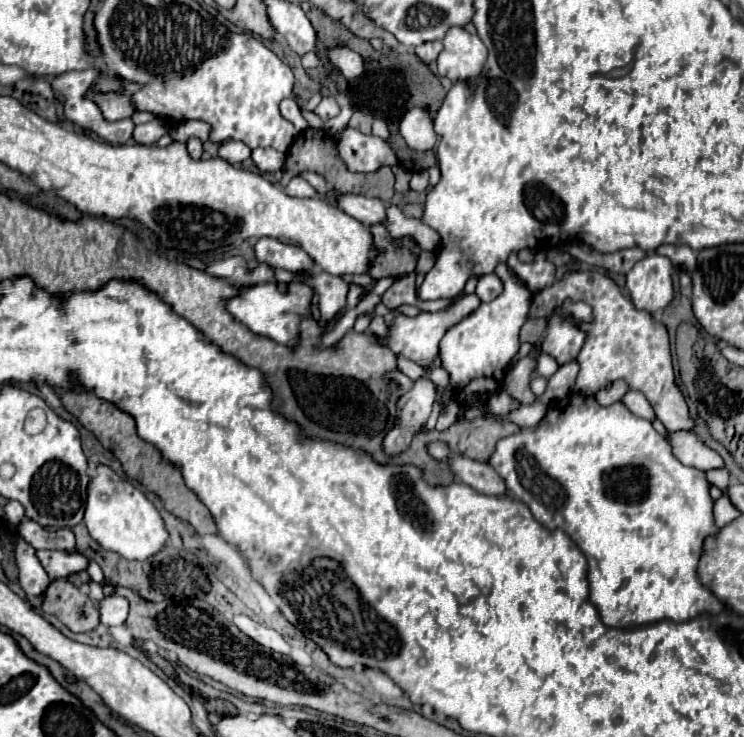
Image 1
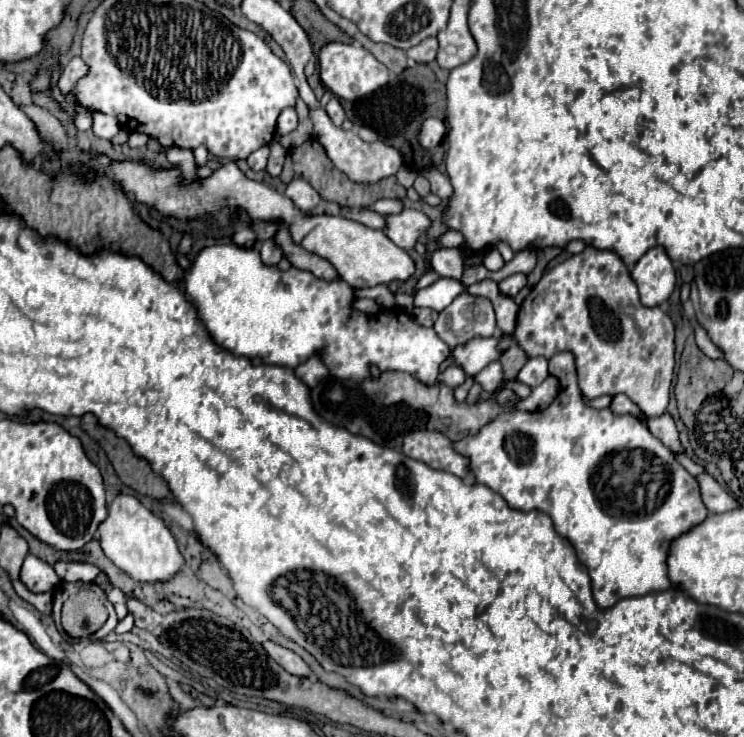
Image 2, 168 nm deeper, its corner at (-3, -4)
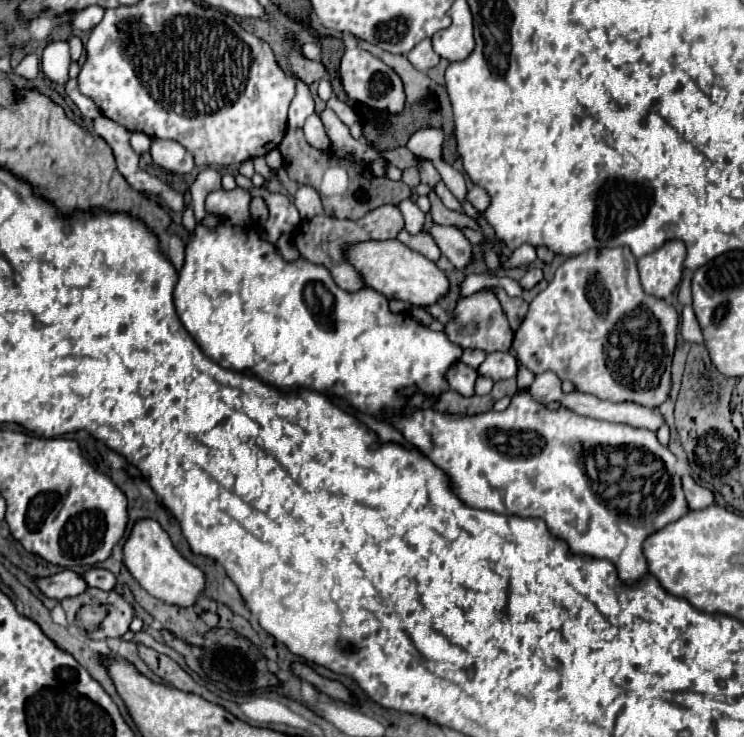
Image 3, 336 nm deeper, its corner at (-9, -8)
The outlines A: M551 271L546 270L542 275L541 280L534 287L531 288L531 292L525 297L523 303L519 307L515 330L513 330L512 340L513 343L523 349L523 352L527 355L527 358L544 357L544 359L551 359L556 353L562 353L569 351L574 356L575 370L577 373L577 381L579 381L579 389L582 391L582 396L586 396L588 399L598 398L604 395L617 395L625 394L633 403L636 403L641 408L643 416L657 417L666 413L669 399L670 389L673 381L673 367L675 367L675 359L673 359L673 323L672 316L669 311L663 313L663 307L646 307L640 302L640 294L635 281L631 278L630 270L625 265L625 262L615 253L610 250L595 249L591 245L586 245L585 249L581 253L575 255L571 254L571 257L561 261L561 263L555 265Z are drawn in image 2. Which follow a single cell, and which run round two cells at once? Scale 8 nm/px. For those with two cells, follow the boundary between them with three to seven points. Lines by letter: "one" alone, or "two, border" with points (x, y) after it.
A: one

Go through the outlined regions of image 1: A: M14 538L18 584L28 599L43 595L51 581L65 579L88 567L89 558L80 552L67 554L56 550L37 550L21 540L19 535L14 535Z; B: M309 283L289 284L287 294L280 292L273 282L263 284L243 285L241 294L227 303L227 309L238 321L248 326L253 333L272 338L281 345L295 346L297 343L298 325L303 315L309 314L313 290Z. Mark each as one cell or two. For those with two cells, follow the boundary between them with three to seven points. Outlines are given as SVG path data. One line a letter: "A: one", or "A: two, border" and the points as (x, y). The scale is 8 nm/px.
A: two, border (37, 550), (34, 554), (35, 557), (51, 580)
B: one

